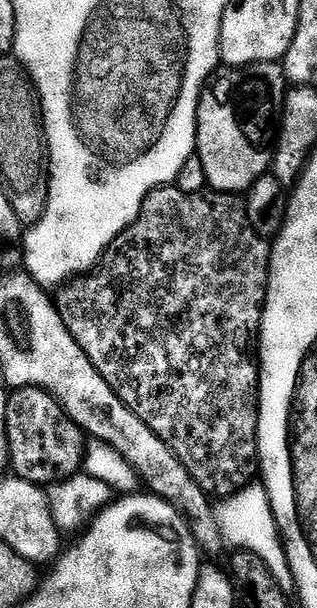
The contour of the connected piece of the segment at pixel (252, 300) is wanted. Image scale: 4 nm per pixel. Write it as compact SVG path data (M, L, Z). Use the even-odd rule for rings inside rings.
M176 185L162 187L152 191L145 198L139 217L126 231L119 233L117 240L105 250L100 266L77 281L82 283L72 284L74 287L69 295L69 308L64 308L63 311L65 322L69 324L69 332L73 334L83 353L87 353L98 373L105 378L107 385L111 385L114 393L181 458L181 463L189 470L193 480L204 489L205 494L210 497L218 495L218 500L221 501L249 486L259 471L257 454L257 430L261 412L259 336L261 315L265 311L265 298L269 292L270 250L270 240L259 234L251 225L247 217L245 199L240 194L209 189L188 195L180 191Z

